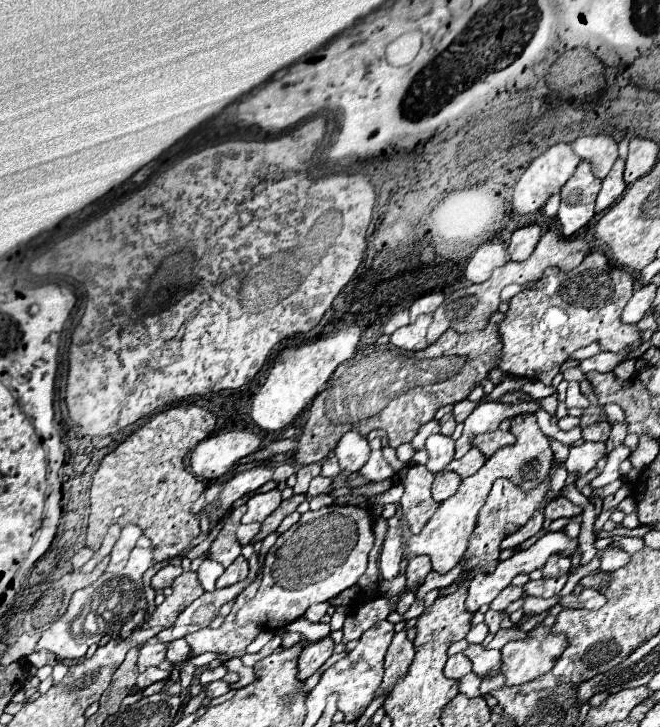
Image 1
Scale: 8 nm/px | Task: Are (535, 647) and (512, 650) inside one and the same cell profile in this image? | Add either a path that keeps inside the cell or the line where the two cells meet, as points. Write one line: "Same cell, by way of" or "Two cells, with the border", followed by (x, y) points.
Same cell, by way of (523, 647)

